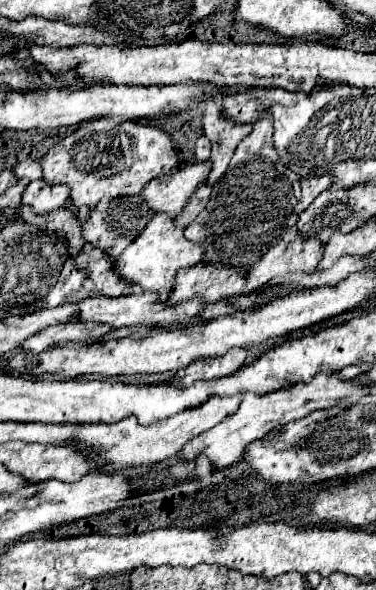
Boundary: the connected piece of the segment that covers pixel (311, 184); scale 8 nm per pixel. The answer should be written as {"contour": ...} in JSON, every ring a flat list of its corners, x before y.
{"contour":[[309,176,309,178,301,178,301,200,297,204,295,214,301,214,313,200,317,194,321,194,323,190,327,190,333,184,333,178,327,176]]}

